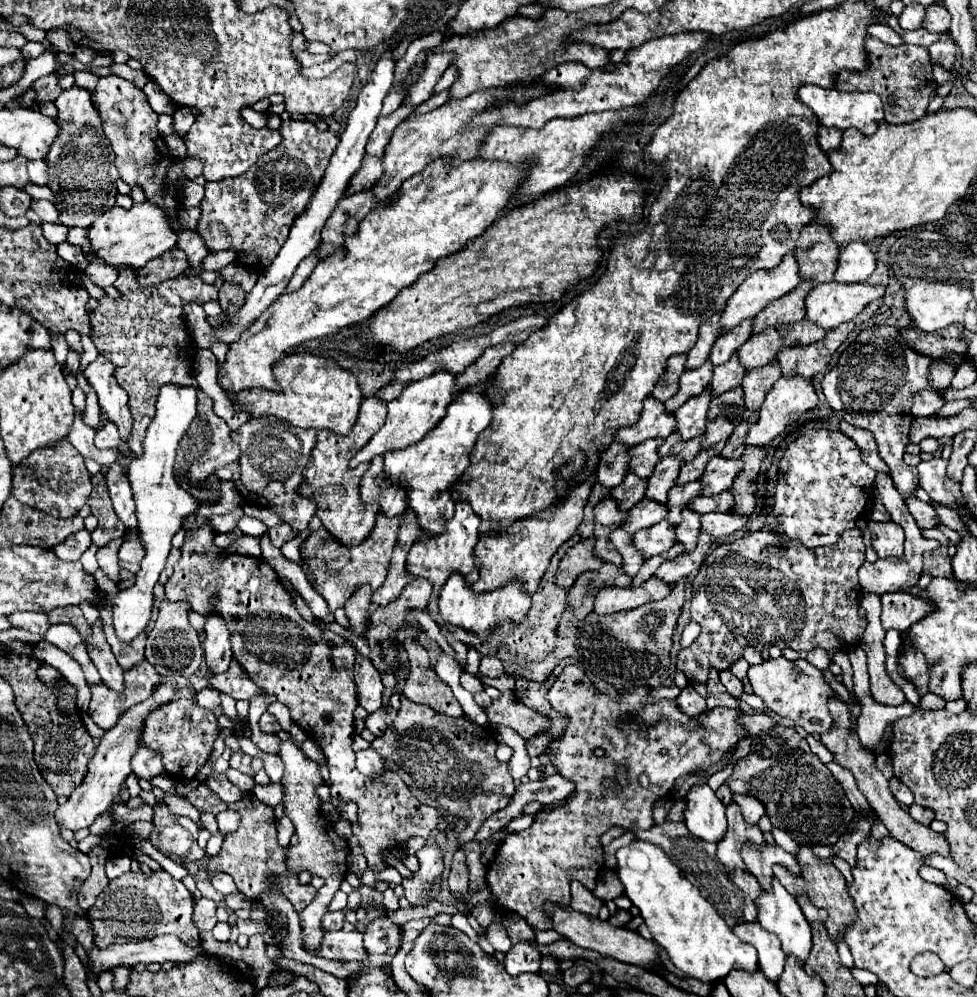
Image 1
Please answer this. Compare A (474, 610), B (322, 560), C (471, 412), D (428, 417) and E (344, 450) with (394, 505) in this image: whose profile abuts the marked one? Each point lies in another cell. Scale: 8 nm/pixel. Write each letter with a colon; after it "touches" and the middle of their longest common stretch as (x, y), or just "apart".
A: apart
B: touches (387, 516)
C: touches (394, 483)
D: touches (375, 456)
E: touches (359, 492)

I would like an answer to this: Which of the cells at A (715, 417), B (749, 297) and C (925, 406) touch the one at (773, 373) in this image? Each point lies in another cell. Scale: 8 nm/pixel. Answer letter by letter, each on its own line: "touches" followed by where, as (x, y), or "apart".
A: touches (743, 396)
B: apart
C: apart

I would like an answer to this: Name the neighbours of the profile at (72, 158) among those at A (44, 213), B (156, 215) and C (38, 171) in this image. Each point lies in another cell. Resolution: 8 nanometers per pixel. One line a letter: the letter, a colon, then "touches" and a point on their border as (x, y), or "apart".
A: touches (57, 213)
B: touches (100, 215)
C: touches (47, 172)

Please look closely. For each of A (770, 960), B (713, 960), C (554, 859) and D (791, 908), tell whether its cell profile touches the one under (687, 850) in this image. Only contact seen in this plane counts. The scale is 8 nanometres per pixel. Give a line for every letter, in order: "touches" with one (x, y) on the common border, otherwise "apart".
A: touches (742, 922)
B: touches (687, 879)
C: touches (643, 829)
D: touches (755, 905)

